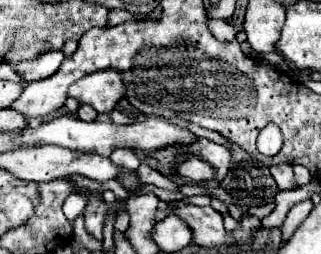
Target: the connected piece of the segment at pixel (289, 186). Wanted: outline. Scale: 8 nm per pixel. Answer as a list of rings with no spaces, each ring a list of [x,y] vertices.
[[[276,164],[276,166],[270,168],[270,172],[272,172],[272,176],[274,176],[274,180],[276,180],[280,190],[294,190],[294,188],[298,188],[298,184],[294,180],[294,174],[292,174],[292,166]]]

